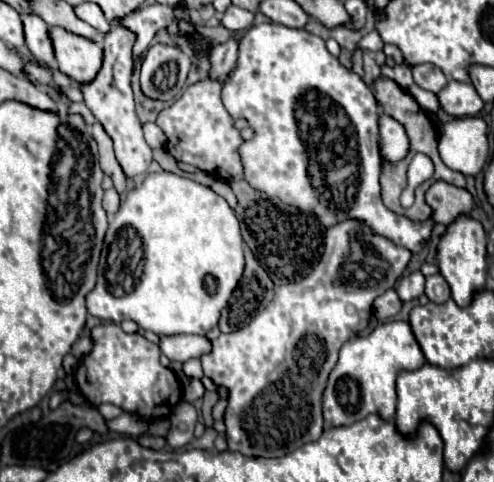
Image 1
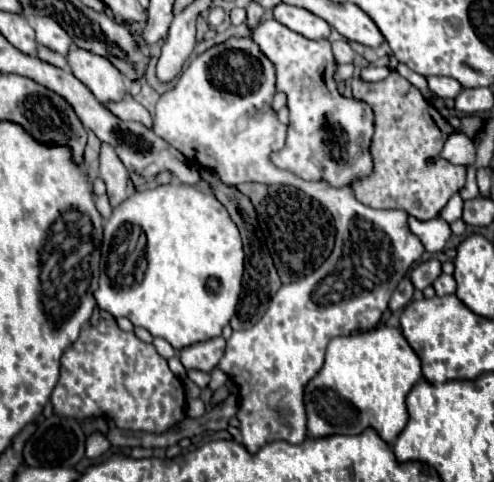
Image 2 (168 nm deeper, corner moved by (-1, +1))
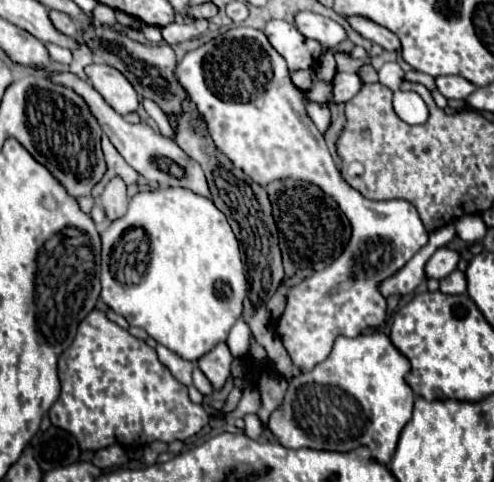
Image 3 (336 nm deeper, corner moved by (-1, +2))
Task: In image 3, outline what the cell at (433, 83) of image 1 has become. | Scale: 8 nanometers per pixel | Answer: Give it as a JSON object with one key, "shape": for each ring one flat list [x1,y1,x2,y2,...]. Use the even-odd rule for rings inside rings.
{"shape":[[457,75,437,77,435,83,437,83,439,93,445,95,447,99,465,99,469,93,473,93,473,89,477,89,475,85,469,85,469,81,465,81,463,77,457,77]]}

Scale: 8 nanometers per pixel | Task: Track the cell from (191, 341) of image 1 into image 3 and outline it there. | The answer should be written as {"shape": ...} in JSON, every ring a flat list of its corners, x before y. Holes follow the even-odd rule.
{"shape":[[219,343,209,353,205,353,201,359,197,359,197,365,205,373,205,377,213,383,213,387,221,389,225,379,231,373,231,361,233,361,233,355,227,343]]}

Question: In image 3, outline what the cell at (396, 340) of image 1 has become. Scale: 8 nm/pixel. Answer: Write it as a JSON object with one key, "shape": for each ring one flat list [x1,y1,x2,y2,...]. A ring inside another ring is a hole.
{"shape":[[375,331,375,333,365,333,365,335,357,335,357,337,353,337,353,339,349,339,349,337,337,337,335,339,335,345,333,345,333,349,331,349,331,353,329,353,329,357,323,361,323,363,319,363,313,371,309,371,309,373,303,373,303,375,299,375,299,377,295,377,293,381,291,381,291,385,289,385,289,389,287,389,287,393,285,393,285,401,283,401,283,405,281,405,281,409,277,409,277,413,273,413,273,417,269,419,269,429,271,429,271,433,277,437,277,441,281,443,281,445,285,445,285,447,293,447,293,449,301,449,301,447,309,447,309,449,325,449,325,451,349,451,349,449,355,449,355,447,359,447,359,445,367,445,367,447,371,447,371,453,373,453,373,457,377,459,377,461,381,461,381,463,389,463,391,461,391,457,393,457,393,451,395,451,395,447,397,447,397,439,399,439,399,433,401,433,401,429,405,427,405,423,411,419,411,411,413,411,413,389,411,389,411,385,407,383,407,375,411,373,411,363,409,363,409,359,391,343,391,339,385,335,385,333,381,333,381,331]]}

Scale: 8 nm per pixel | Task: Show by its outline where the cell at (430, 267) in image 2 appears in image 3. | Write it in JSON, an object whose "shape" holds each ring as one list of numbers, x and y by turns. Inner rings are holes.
{"shape":[[447,247,437,249,433,253,433,257,425,265,427,279,443,279,443,277,447,277,457,267,457,261,459,261,459,253,457,251,451,251]]}

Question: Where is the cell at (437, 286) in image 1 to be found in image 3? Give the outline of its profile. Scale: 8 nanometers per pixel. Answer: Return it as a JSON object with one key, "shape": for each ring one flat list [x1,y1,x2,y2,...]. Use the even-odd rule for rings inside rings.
{"shape":[[453,271,451,275,443,277,439,283,441,283,441,293,447,295,461,295,467,291,467,281,461,271]]}

